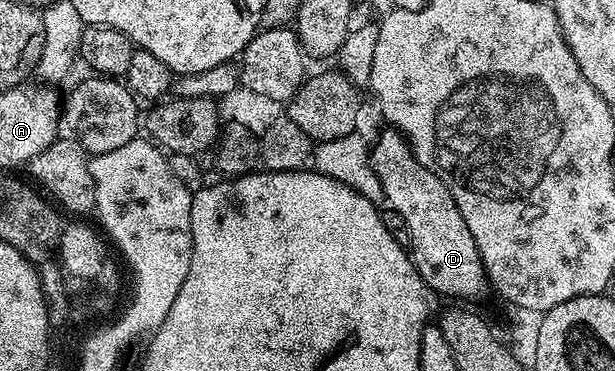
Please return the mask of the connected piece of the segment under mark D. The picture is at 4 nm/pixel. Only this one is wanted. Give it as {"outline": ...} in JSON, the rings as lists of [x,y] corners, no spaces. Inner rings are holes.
{"outline":[[[394,128],[383,129],[385,130],[380,132],[379,139],[370,147],[371,163],[381,180],[386,205],[401,212],[405,228],[409,228],[411,262],[417,268],[423,283],[427,285],[428,291],[435,293],[436,290],[439,294],[449,294],[453,298],[479,298],[483,293],[488,293],[487,273],[473,240],[473,232],[469,232],[469,224],[465,224],[465,216],[461,216],[449,188],[445,188],[435,171],[413,153],[400,131]]]}

